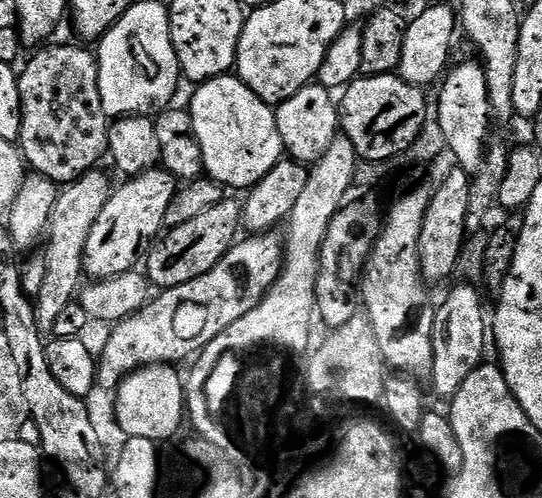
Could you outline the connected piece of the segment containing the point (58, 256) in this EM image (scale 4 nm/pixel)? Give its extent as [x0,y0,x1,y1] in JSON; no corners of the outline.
[36,168,111,331]

